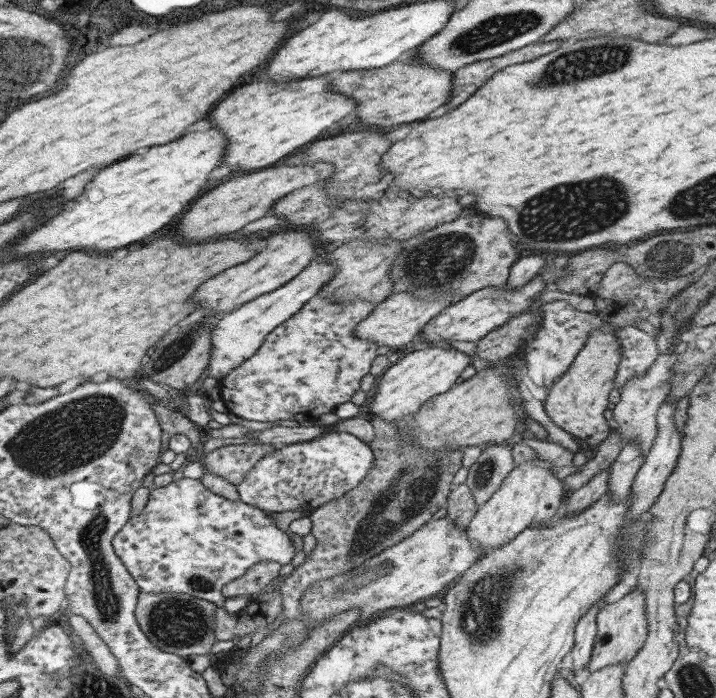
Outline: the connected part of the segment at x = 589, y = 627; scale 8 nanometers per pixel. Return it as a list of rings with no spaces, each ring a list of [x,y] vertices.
[[[606,595],[599,600],[598,604],[592,605],[588,612],[576,623],[575,643],[570,651],[573,664],[572,674],[574,676],[580,673],[580,670],[587,668],[594,641],[597,637],[596,617],[600,606],[604,606],[604,602],[608,602]]]

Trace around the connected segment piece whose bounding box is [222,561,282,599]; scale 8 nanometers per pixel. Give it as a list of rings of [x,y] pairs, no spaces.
[[[262,561],[254,564],[240,578],[236,578],[222,589],[223,597],[254,596],[266,590],[275,581],[279,581],[282,564],[274,561]]]

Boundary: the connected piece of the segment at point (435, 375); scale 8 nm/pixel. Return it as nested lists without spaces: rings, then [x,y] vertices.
[[[424,346],[399,358],[382,375],[377,376],[378,390],[368,403],[368,412],[388,422],[406,420],[426,401],[448,392],[455,385],[455,380],[462,374],[462,370],[472,365],[471,356],[456,350],[454,347],[452,350],[443,350]]]

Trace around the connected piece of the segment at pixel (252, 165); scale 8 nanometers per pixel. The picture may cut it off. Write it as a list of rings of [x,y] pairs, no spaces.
[[[323,74],[290,82],[256,82],[234,90],[226,100],[218,102],[208,120],[229,142],[221,165],[242,173],[272,167],[314,142],[334,122],[354,112],[357,102],[353,98],[331,90],[332,76],[335,75]]]

